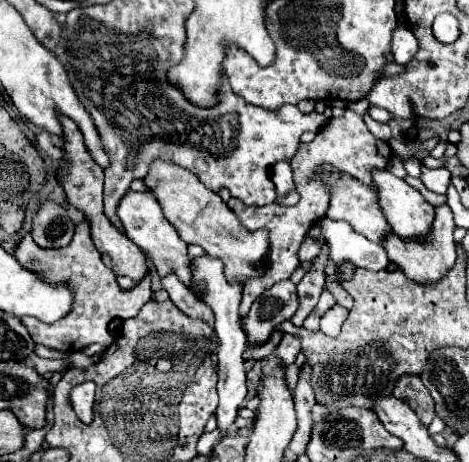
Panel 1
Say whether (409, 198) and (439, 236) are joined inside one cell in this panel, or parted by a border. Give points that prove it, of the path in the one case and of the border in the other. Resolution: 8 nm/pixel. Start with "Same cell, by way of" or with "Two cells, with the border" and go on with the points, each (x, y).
Two cells, with the border (426, 240), (428, 239), (430, 227), (432, 226), (432, 223), (436, 217), (435, 209)

